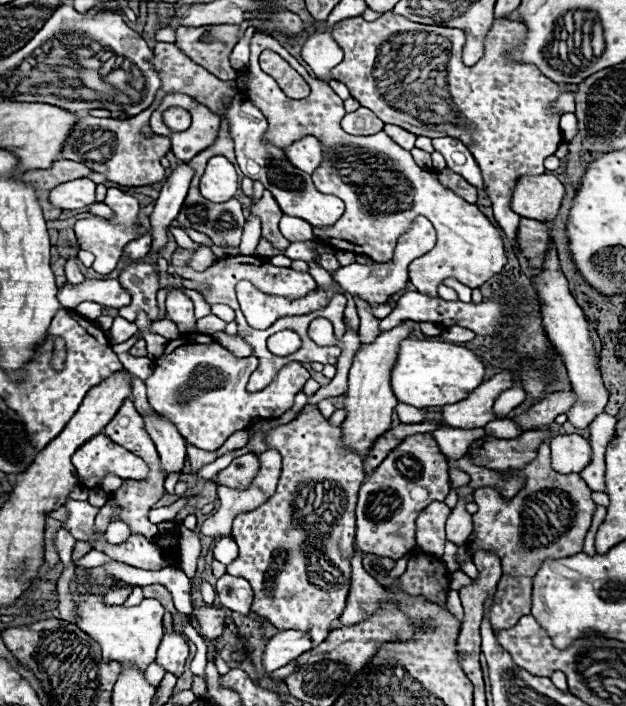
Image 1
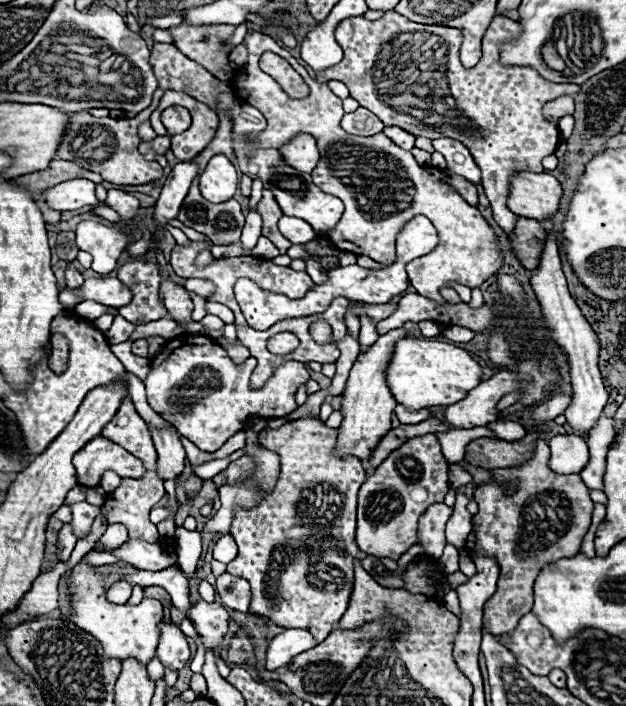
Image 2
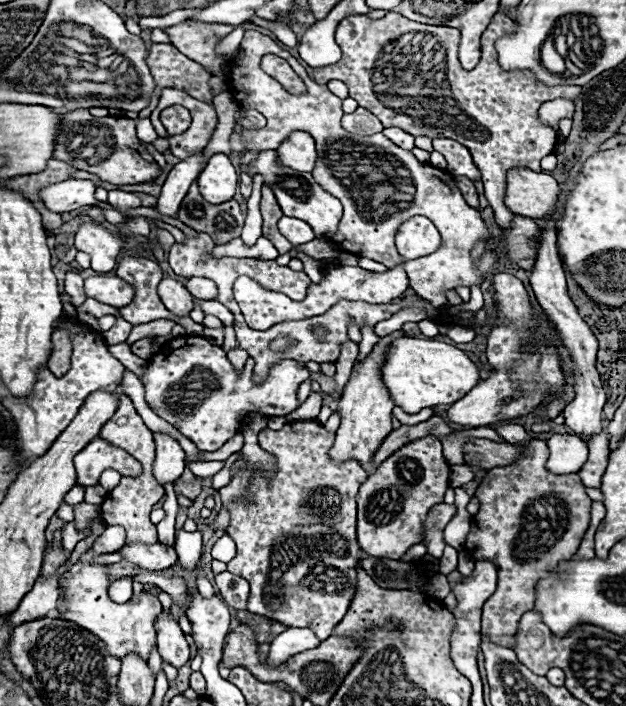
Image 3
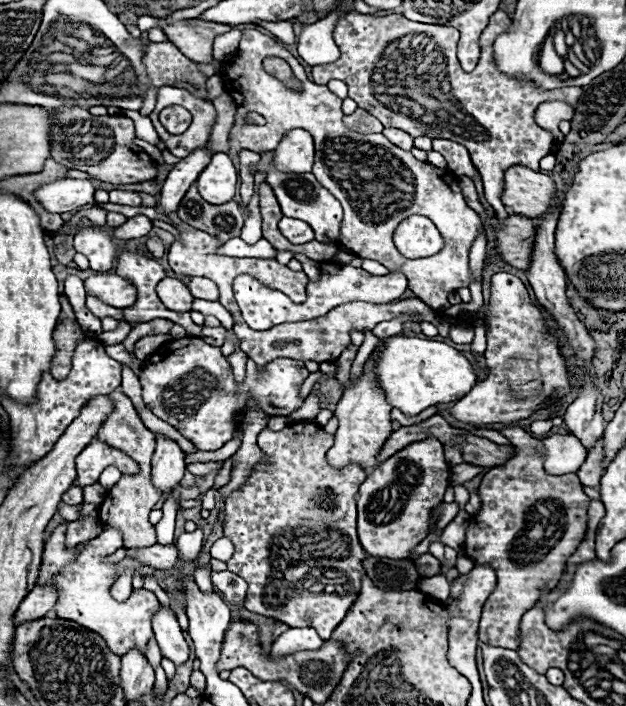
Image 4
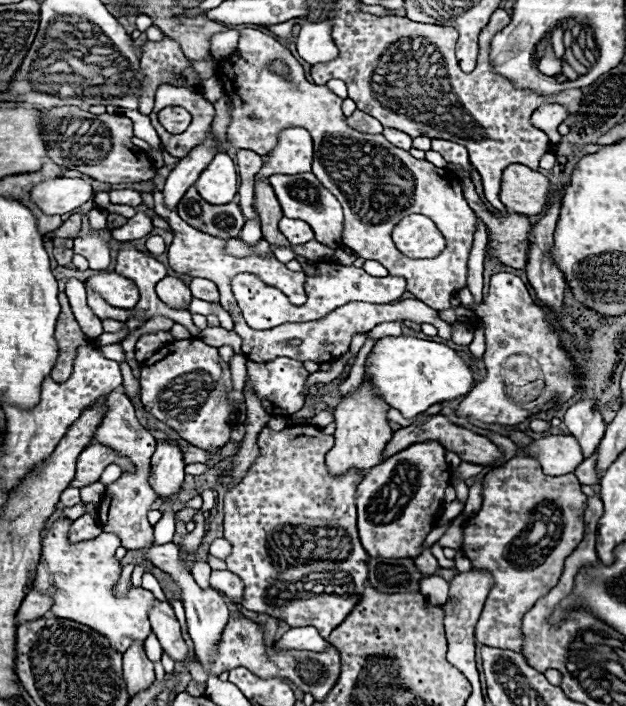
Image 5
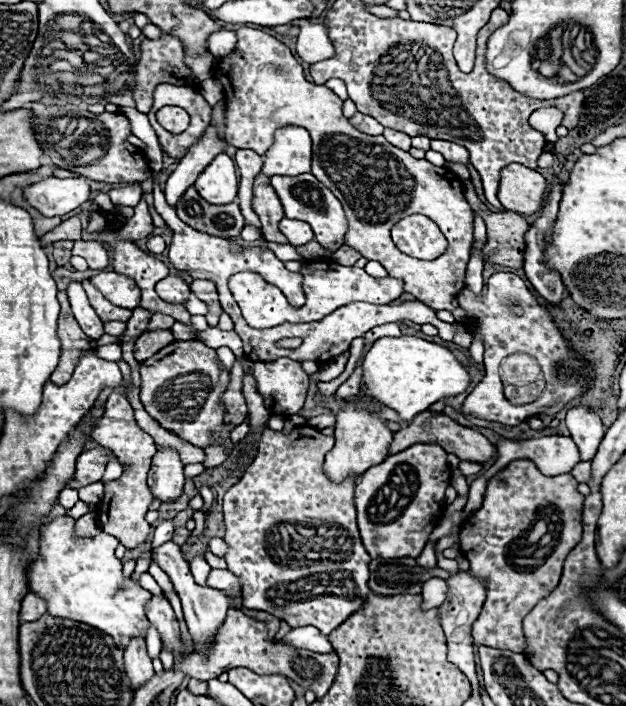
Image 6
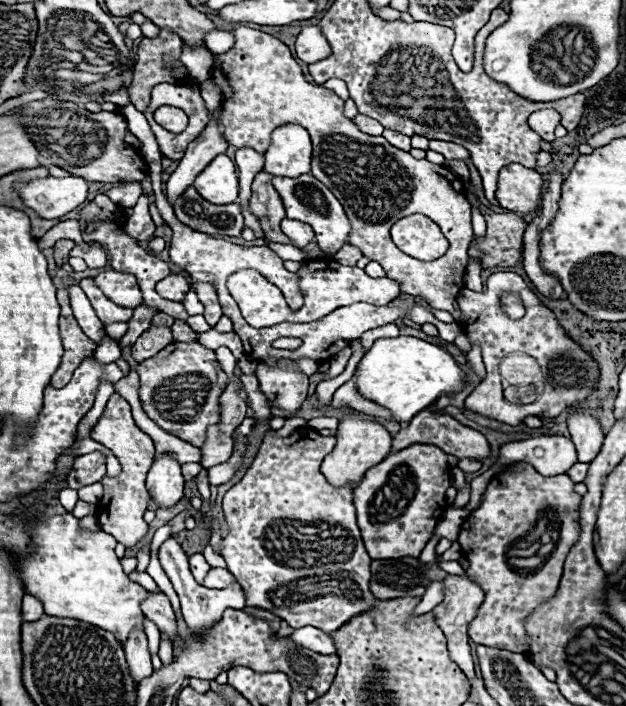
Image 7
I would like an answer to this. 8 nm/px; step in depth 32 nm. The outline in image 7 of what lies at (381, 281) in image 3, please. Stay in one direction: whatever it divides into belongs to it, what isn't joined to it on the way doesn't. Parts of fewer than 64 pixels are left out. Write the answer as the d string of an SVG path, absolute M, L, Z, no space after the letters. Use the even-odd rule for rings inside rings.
M334 260L303 261L296 274L300 276L300 290L304 294L304 306L300 310L296 310L296 322L314 322L318 318L324 318L332 310L336 310L340 306L354 304L354 302L386 306L394 298L398 298L402 292L400 282L394 282L392 278L370 278L362 268L340 266Z

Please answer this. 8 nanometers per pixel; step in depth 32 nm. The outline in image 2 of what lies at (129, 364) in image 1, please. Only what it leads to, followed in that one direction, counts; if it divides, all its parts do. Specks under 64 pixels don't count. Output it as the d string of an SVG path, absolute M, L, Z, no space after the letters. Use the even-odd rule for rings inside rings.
M128 340L128 342L124 342L124 344L110 346L110 348L112 348L112 352L118 356L118 360L124 364L126 372L130 372L130 374L134 374L134 376L138 376L138 378L146 378L146 374L149 372L150 359L134 356L134 354L130 352L130 346L132 346L132 342Z

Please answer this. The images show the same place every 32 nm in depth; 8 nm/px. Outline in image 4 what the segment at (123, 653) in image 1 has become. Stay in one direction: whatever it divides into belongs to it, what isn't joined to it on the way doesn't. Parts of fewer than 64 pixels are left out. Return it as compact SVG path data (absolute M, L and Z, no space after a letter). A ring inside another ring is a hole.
M66 522L60 524L46 540L40 576L38 576L40 584L56 580L58 602L54 610L58 612L58 618L70 618L80 626L86 626L88 630L94 630L96 634L106 638L106 644L112 654L122 656L132 648L138 648L142 654L146 654L148 642L154 638L152 616L154 610L158 610L160 606L158 598L148 590L138 590L132 592L132 596L126 602L116 602L112 600L108 590L108 576L116 576L116 574L114 574L114 564L104 562L104 558L124 546L122 532L116 528L104 530L100 536L96 536L84 546L80 556L74 556L76 548L70 550L66 548L64 532L66 532Z

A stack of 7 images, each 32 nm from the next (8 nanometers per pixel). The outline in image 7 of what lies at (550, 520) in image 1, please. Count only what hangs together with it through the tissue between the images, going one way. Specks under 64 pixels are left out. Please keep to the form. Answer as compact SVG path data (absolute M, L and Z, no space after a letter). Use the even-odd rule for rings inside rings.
M514 462L510 468L512 472L500 472L490 480L480 508L476 508L462 524L458 542L466 560L470 562L466 574L486 592L478 616L470 624L472 642L506 648L510 652L526 652L530 638L526 636L524 620L530 616L530 612L534 612L538 604L546 602L558 590L564 558L580 534L578 510L582 496L574 492L574 482L568 474L542 476L528 462Z

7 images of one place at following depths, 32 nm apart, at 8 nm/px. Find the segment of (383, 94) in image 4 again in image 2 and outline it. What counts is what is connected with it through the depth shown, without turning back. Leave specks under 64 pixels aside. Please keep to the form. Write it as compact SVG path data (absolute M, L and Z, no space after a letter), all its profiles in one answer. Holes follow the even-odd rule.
M386 12L380 20L366 20L364 16L346 18L336 26L334 36L336 42L344 50L344 58L340 64L332 66L324 74L318 74L318 82L340 80L350 88L350 96L360 102L360 106L374 112L386 126L398 126L414 136L426 134L428 138L448 136L460 140L474 156L476 164L482 170L482 184L486 196L494 210L494 220L498 226L510 236L516 228L518 216L510 212L506 206L510 194L510 178L516 172L544 172L542 160L556 152L560 144L558 124L544 118L542 108L546 102L556 100L564 94L576 94L580 86L566 86L566 84L552 84L546 82L534 68L530 66L502 66L500 62L500 46L504 42L512 42L522 34L522 26L506 16L496 16L486 32L486 40L482 46L482 64L474 68L464 68L460 62L460 44L462 34L458 28L448 26L428 26L416 24L396 12Z

